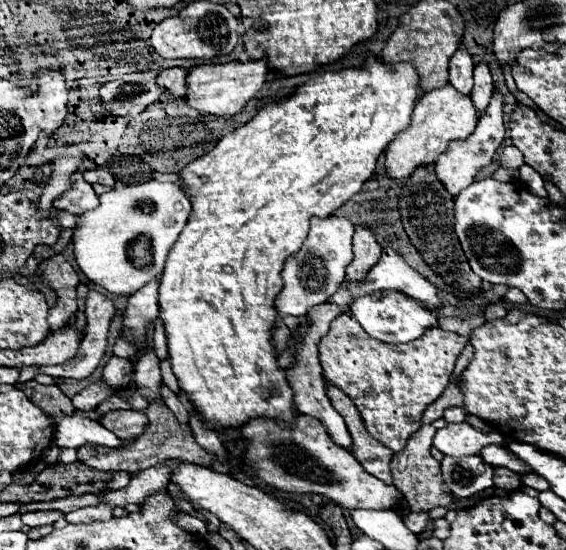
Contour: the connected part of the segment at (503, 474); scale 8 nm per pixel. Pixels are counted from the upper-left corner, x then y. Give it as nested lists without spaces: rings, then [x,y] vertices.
[[[494,468],[494,486],[507,491],[517,490],[521,487],[521,478],[518,474],[507,468]]]

